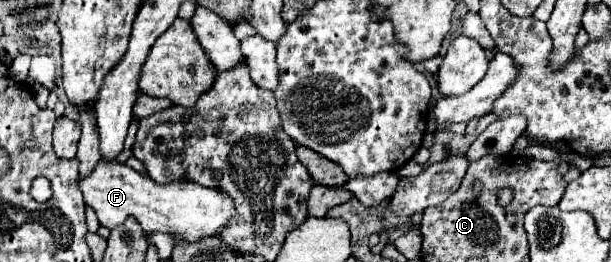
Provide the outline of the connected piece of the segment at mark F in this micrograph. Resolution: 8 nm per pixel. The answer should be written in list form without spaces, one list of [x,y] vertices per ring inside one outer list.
[[[99,161],[95,171],[79,181],[85,203],[95,209],[99,223],[107,229],[115,229],[129,215],[137,219],[145,235],[161,231],[169,235],[181,235],[187,241],[215,235],[235,215],[235,207],[229,195],[219,189],[207,189],[191,181],[173,181],[157,185],[153,179],[139,175],[131,167],[117,161]]]

